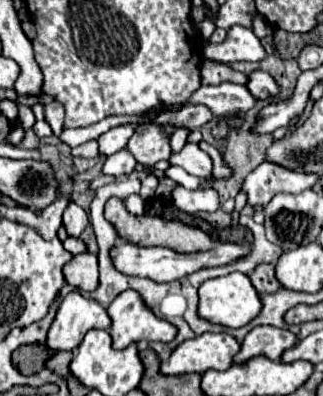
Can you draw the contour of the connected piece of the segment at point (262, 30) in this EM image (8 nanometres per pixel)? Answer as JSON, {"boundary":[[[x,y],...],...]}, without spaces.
{"boundary":[[[256,16],[254,18],[254,32],[258,38],[264,38],[264,36],[272,34],[272,26],[264,20],[264,16]]]}

